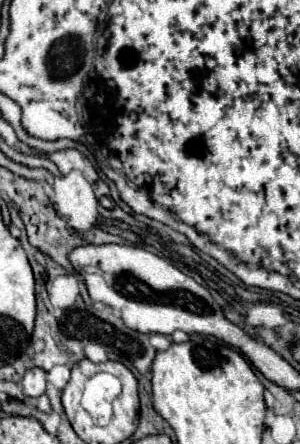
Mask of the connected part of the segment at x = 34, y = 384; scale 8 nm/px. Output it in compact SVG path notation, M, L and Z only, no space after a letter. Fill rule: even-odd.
M28 369L22 379L22 389L28 397L40 397L46 391L46 371L44 369Z

